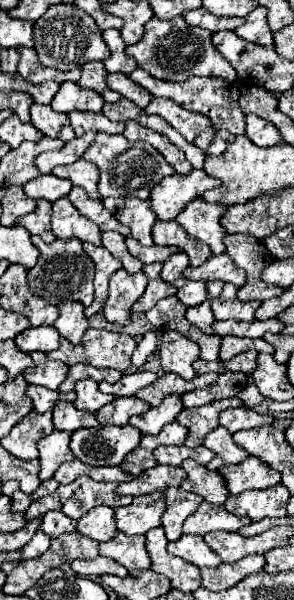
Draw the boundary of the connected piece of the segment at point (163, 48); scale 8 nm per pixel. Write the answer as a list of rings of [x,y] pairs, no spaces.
[[[156,16],[150,18],[150,22],[146,24],[144,38],[138,44],[128,46],[126,52],[138,62],[140,68],[144,68],[146,72],[160,80],[180,82],[190,76],[218,76],[236,82],[234,68],[230,68],[230,64],[226,64],[226,60],[222,60],[222,56],[214,52],[212,34],[202,28],[188,26],[182,16],[174,20],[160,20]]]

